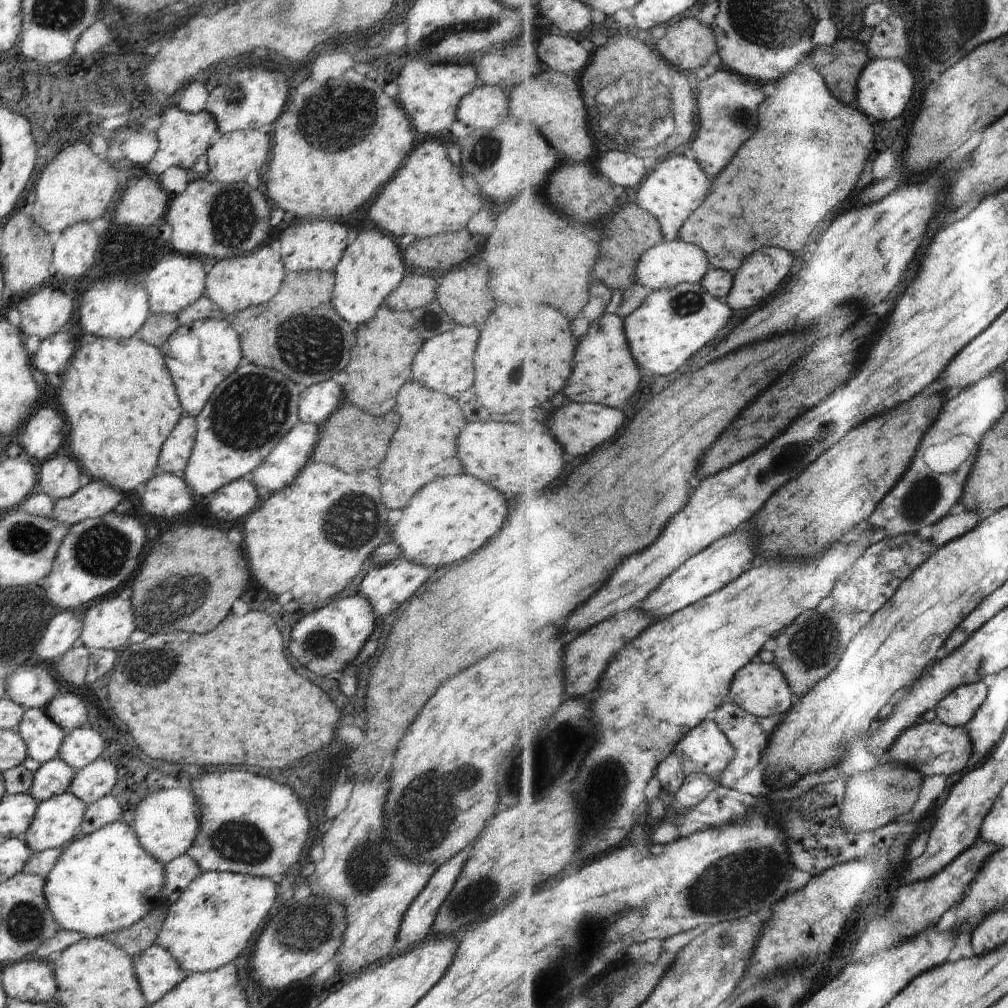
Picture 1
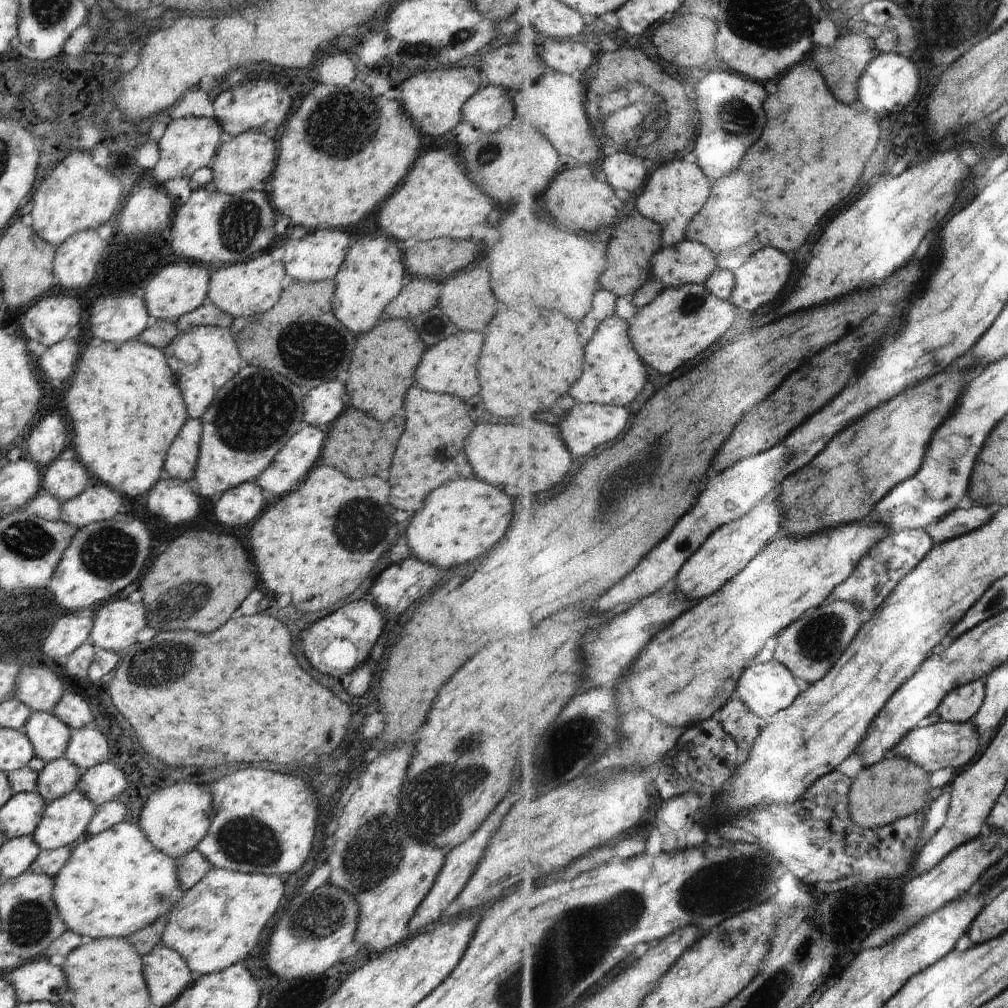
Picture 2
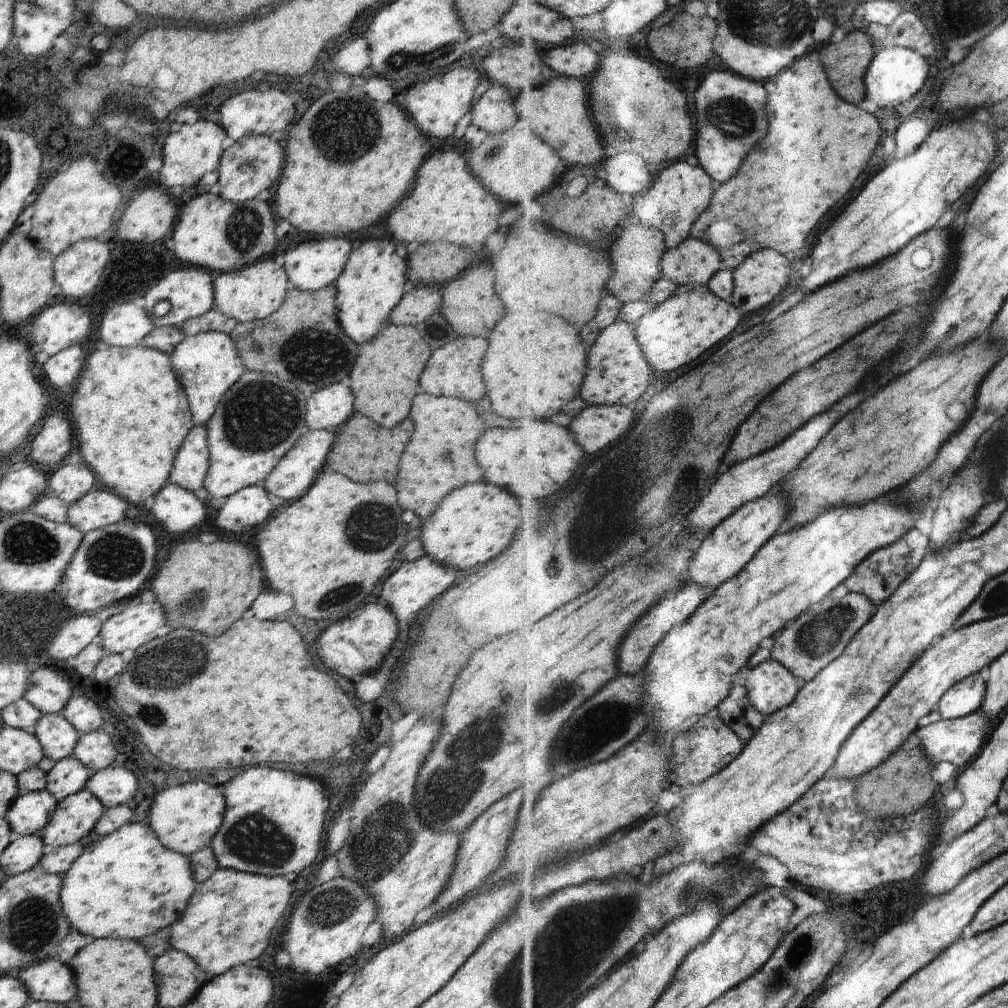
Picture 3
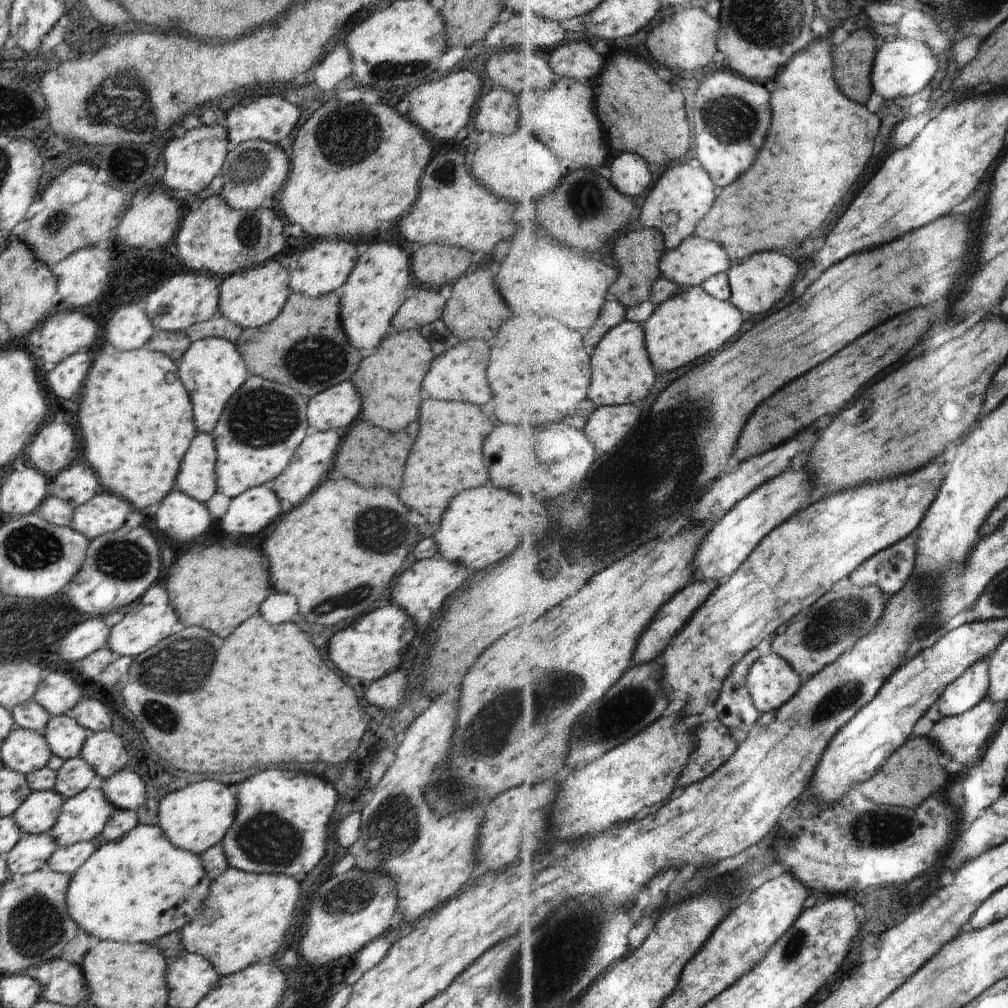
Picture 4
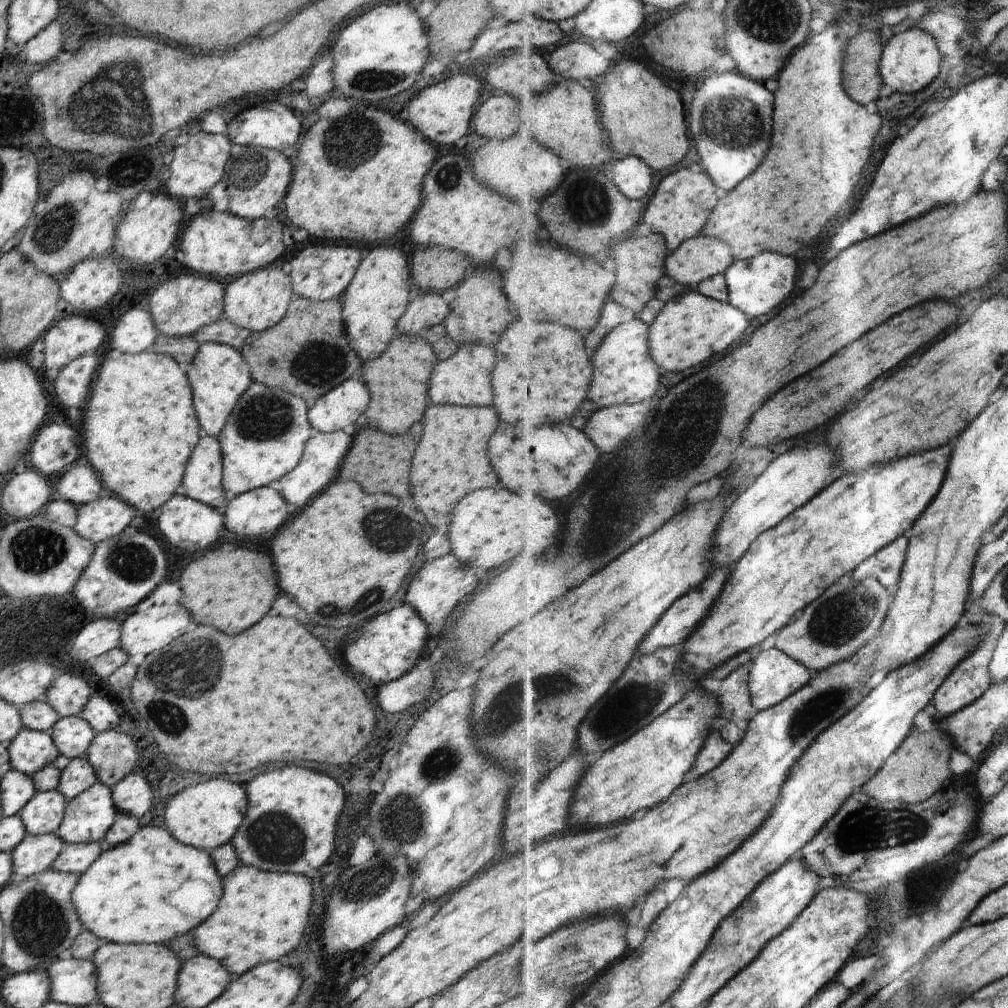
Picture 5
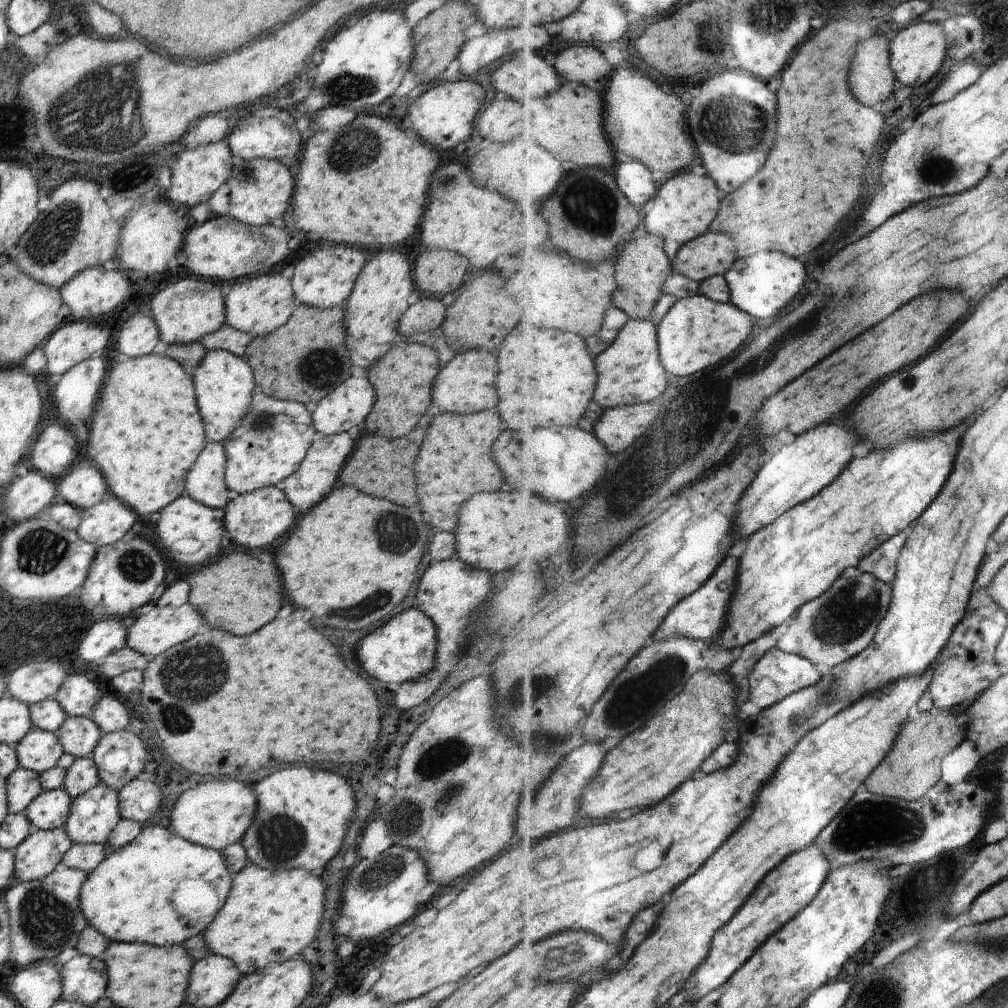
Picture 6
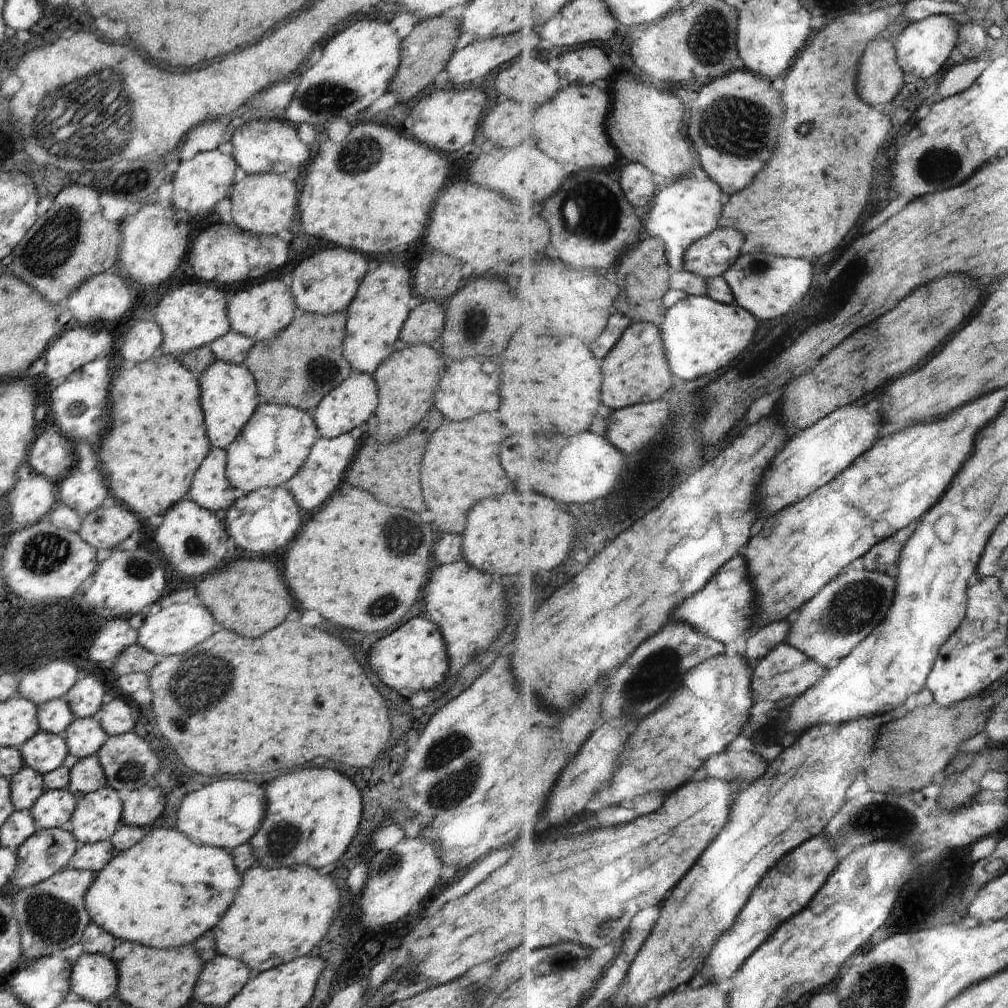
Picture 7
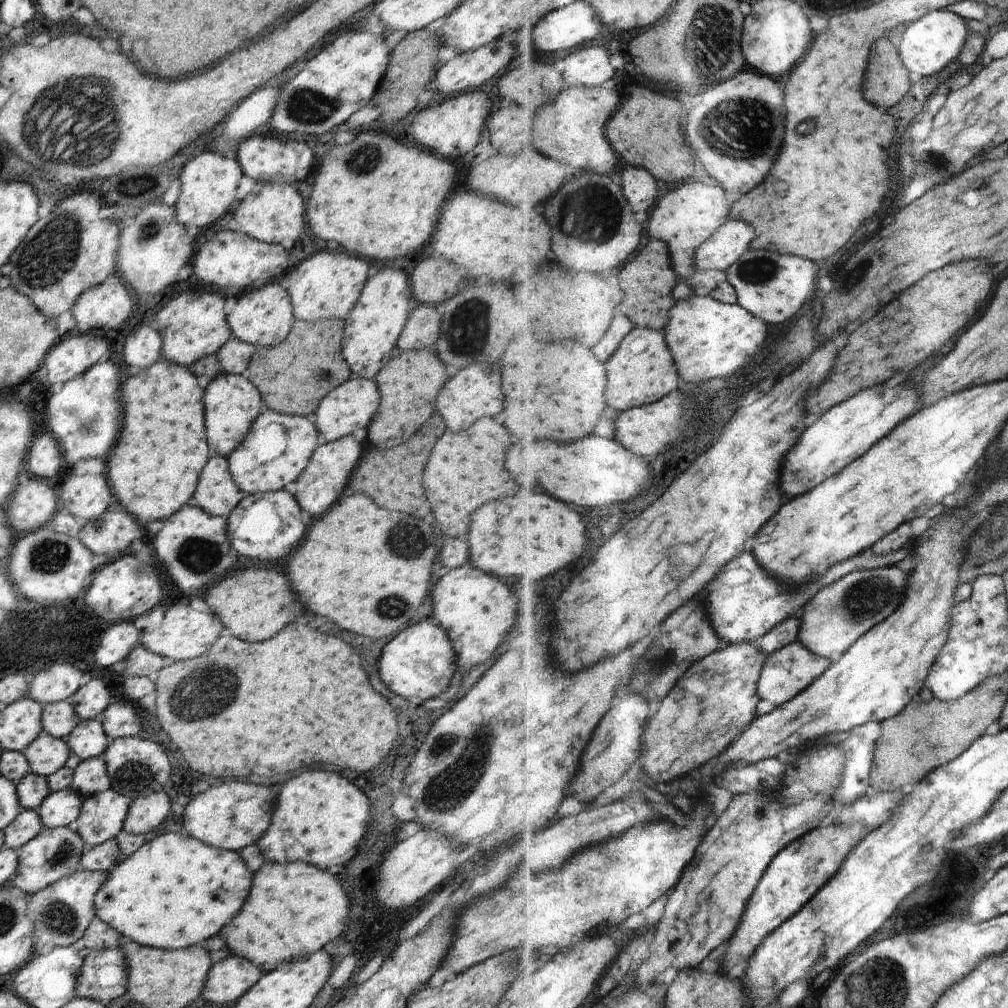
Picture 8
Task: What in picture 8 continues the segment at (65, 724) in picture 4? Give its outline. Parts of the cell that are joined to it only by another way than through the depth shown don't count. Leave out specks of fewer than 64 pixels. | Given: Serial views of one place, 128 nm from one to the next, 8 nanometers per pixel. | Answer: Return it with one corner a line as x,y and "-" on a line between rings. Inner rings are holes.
94,718
81,719
78,726
67,736
66,741
70,750
83,761
100,757
111,739
104,732
100,722

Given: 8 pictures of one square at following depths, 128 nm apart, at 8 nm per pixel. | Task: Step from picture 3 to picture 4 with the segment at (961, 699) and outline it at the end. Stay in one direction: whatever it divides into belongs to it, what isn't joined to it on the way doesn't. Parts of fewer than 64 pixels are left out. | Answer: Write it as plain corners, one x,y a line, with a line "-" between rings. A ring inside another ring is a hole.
991,658
978,662
953,682
939,700
943,716
964,714
982,704
991,690

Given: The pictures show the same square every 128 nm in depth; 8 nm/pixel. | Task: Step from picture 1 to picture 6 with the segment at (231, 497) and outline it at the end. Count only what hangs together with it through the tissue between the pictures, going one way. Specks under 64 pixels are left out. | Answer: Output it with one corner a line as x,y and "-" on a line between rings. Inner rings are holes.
276,485
241,494
228,502
224,509
224,526
227,534
231,540
248,548
264,548
264,546
272,548
272,544
277,544
292,530
292,524
299,515
299,511
286,498
284,491

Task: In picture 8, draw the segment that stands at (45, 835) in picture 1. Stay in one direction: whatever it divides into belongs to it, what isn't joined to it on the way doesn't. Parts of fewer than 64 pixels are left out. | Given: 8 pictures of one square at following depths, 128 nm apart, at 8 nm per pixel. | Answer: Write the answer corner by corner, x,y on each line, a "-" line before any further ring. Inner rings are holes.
112,788
85,797
78,818
69,827
90,847
115,839
123,830
132,801

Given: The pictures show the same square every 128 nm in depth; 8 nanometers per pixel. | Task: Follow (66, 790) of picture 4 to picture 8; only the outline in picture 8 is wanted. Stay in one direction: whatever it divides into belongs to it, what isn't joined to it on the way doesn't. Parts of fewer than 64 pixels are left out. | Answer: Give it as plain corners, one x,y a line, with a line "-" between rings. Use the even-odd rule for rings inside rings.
100,757
80,761
73,770
71,789
79,792
84,798
100,794
110,789
111,786
107,766

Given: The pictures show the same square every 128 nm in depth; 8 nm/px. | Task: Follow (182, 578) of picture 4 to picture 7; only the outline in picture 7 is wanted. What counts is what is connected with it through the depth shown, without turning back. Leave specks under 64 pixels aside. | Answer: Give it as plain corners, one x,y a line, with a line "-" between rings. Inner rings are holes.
236,559
227,562
224,572
204,576
196,584
197,604
208,608
218,628
226,628
244,638
258,638
268,630
282,624
296,600
287,587
281,570
262,560

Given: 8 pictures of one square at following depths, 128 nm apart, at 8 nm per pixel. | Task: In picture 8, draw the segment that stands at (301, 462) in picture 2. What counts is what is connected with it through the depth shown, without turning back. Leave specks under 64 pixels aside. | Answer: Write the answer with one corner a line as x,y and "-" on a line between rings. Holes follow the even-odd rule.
352,435
332,442
318,445
311,454
310,460
302,474
285,489
292,494
300,508
315,519
326,513
334,502
349,492
349,480
352,471
362,456
361,444

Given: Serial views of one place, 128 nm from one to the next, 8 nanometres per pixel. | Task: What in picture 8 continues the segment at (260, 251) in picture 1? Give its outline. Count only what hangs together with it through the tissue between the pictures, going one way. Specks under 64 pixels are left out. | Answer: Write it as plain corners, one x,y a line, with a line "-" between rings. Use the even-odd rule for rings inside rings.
275,282
266,283
262,287
251,290
237,297
236,306
227,316
227,323
233,337
254,347
270,348
278,346
290,334
295,316
290,294

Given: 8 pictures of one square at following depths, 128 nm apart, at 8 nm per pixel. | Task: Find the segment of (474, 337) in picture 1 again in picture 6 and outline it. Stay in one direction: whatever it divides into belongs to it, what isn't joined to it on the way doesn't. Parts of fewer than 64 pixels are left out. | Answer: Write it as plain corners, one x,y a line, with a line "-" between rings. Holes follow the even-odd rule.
482,349
456,353
454,358
441,367
434,378
432,402
441,412
470,414
494,409
498,402
496,392
496,372
498,372
495,352

